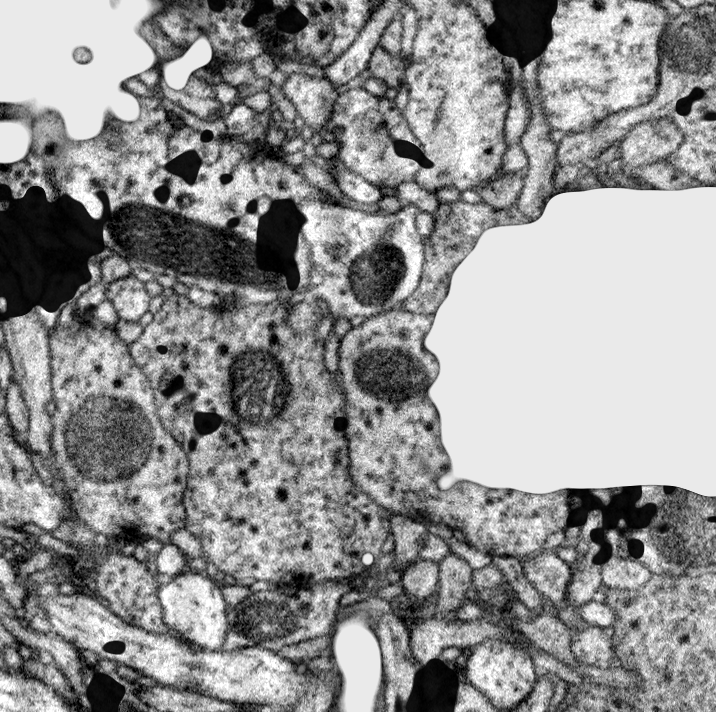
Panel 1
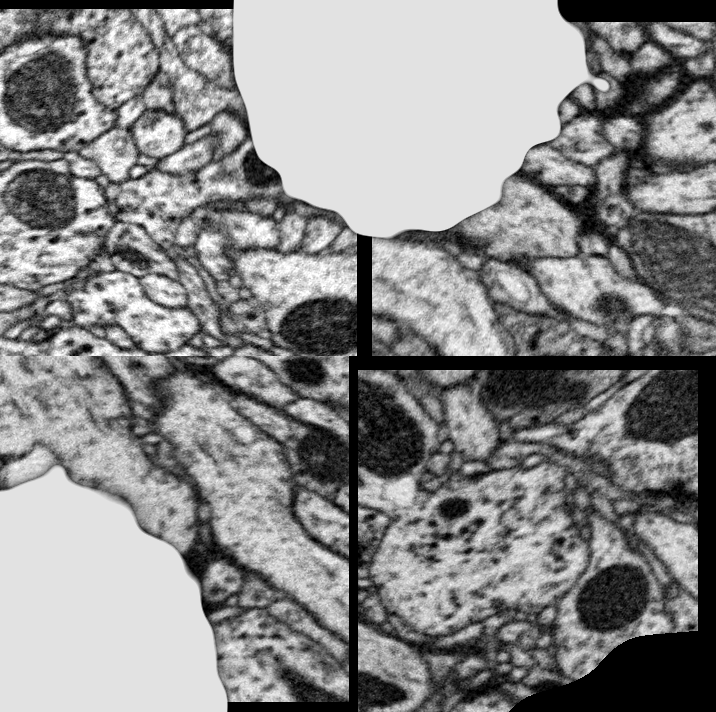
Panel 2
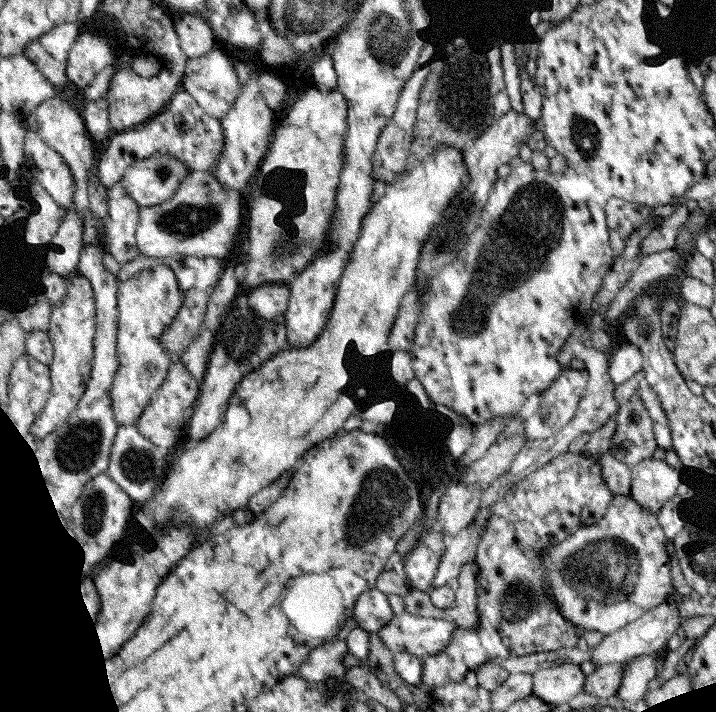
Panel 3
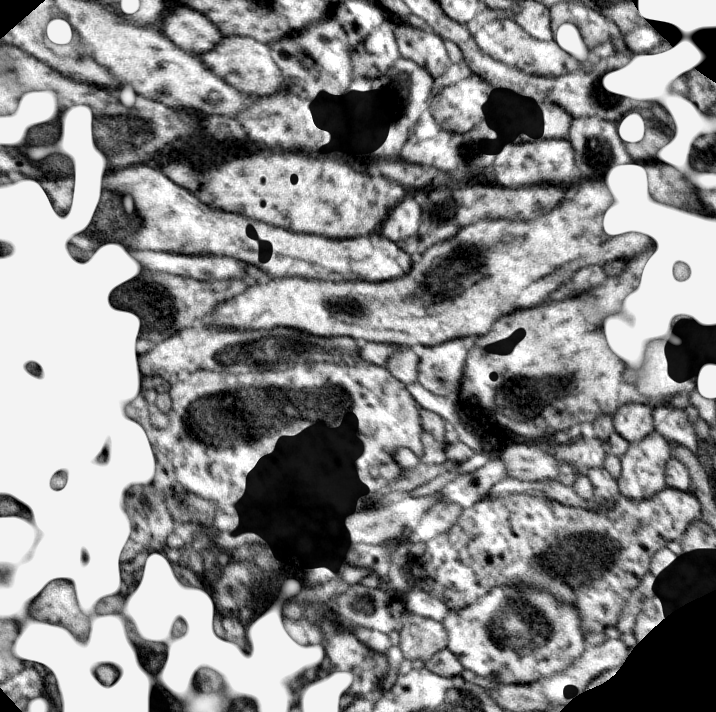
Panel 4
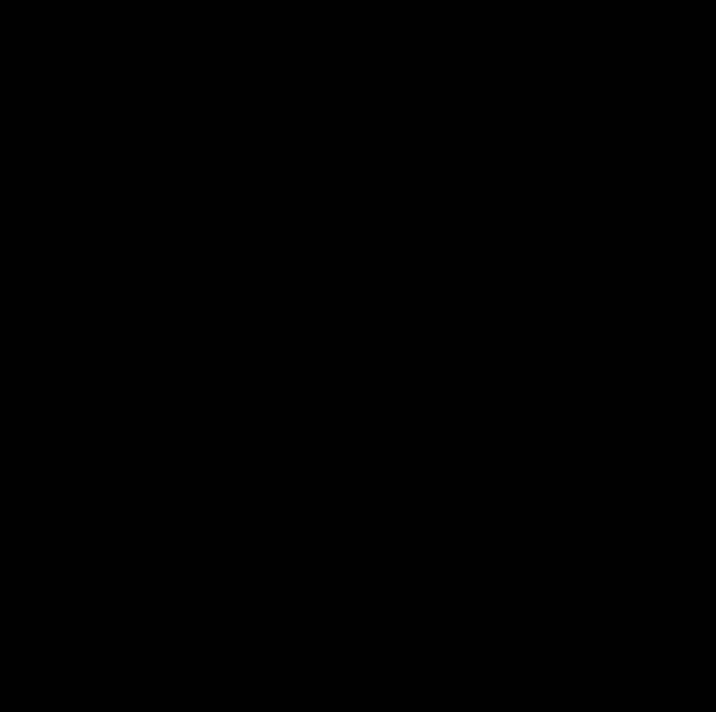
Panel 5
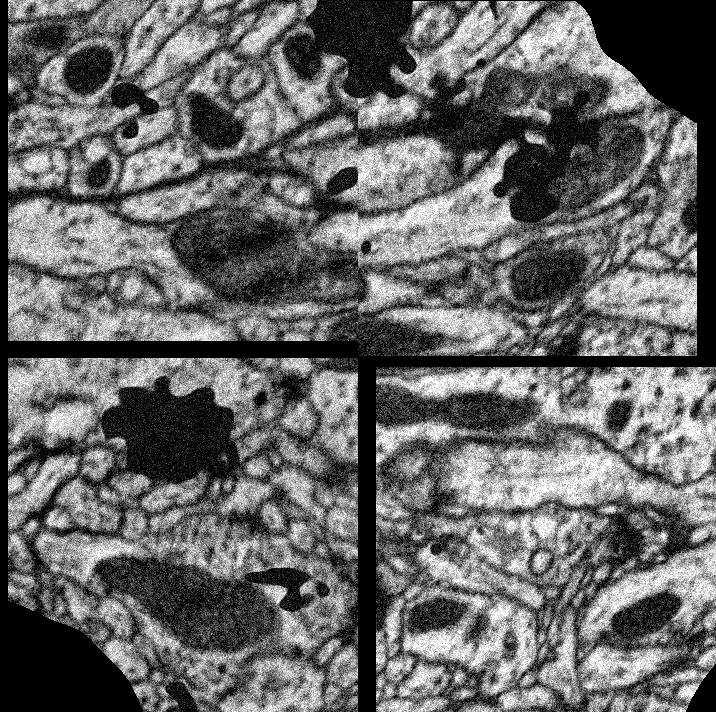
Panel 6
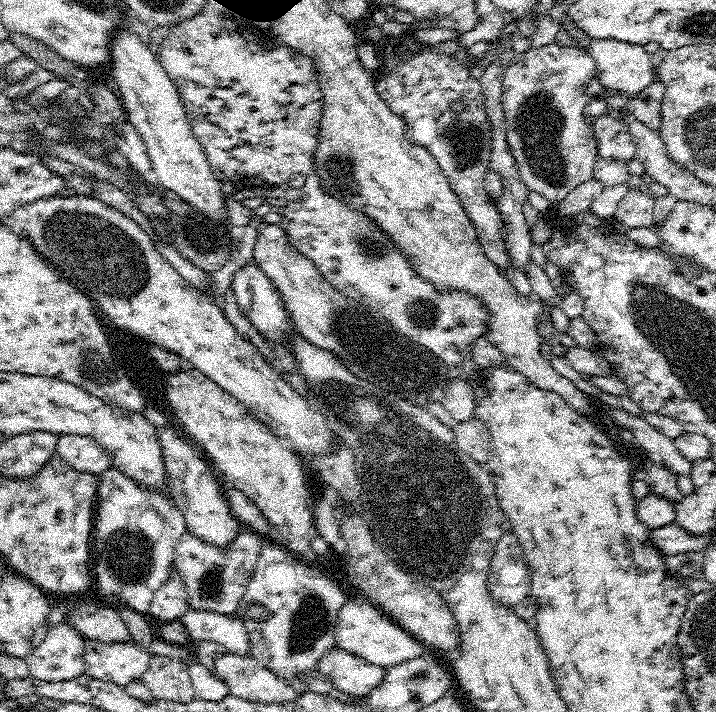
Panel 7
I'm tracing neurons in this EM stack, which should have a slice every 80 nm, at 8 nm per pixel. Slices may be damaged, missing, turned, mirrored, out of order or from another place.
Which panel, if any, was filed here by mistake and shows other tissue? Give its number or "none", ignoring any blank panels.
1

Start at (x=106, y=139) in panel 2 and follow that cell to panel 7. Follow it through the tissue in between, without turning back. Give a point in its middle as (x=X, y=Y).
(x=634, y=209)

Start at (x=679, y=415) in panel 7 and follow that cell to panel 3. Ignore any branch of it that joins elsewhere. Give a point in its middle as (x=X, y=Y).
(x=517, y=617)

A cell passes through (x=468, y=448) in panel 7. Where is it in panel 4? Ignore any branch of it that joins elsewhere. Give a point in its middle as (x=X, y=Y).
(x=442, y=366)

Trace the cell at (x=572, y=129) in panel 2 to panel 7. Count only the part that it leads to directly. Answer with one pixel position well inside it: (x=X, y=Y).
(x=83, y=454)

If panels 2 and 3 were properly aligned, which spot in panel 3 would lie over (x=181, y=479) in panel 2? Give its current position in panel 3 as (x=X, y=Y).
(x=297, y=467)

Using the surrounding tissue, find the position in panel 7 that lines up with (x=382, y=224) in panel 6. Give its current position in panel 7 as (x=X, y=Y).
(x=256, y=404)

